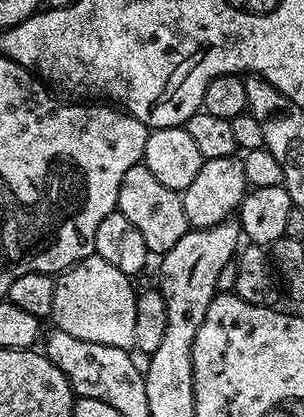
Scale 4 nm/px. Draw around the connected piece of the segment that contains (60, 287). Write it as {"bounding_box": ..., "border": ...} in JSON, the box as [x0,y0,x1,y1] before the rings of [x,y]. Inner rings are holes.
{"bounding_box":[52,254,136,347],"border":[[[92,254],[81,259],[73,267],[67,267],[57,276],[54,285],[54,309],[52,319],[56,327],[64,333],[72,333],[72,337],[80,337],[80,341],[96,341],[96,345],[112,345],[113,347],[134,347],[136,337],[136,287],[133,287],[131,276],[120,273],[116,265],[108,265],[100,256]]]}

